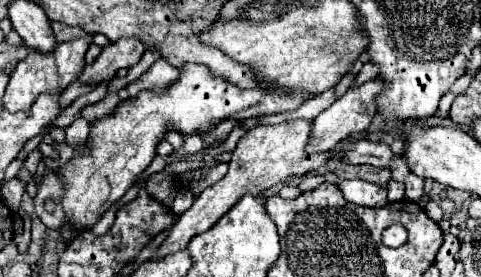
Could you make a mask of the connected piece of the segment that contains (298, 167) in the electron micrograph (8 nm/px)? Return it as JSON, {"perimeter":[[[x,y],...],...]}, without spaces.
{"perimeter":[[[289,120],[281,122],[275,126],[257,126],[245,132],[245,136],[237,142],[237,148],[233,150],[231,162],[229,162],[229,172],[215,182],[213,186],[205,188],[193,202],[193,206],[179,216],[175,226],[171,228],[167,240],[161,244],[161,256],[179,252],[187,248],[189,240],[195,234],[201,234],[209,230],[229,208],[247,192],[257,194],[263,192],[265,188],[271,188],[277,182],[287,182],[293,176],[303,176],[311,170],[319,170],[329,162],[329,158],[335,156],[335,150],[329,152],[319,152],[319,154],[307,154],[307,142],[309,142],[309,132],[313,128],[311,120]]]}

